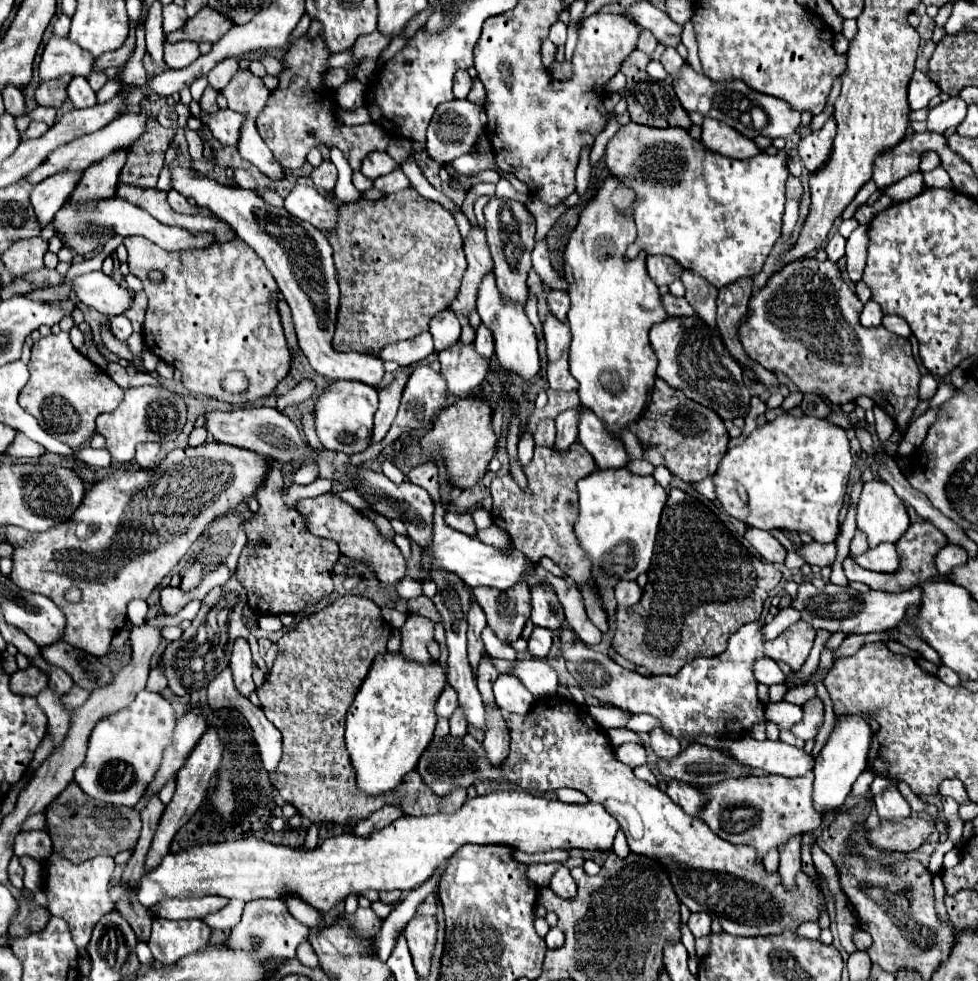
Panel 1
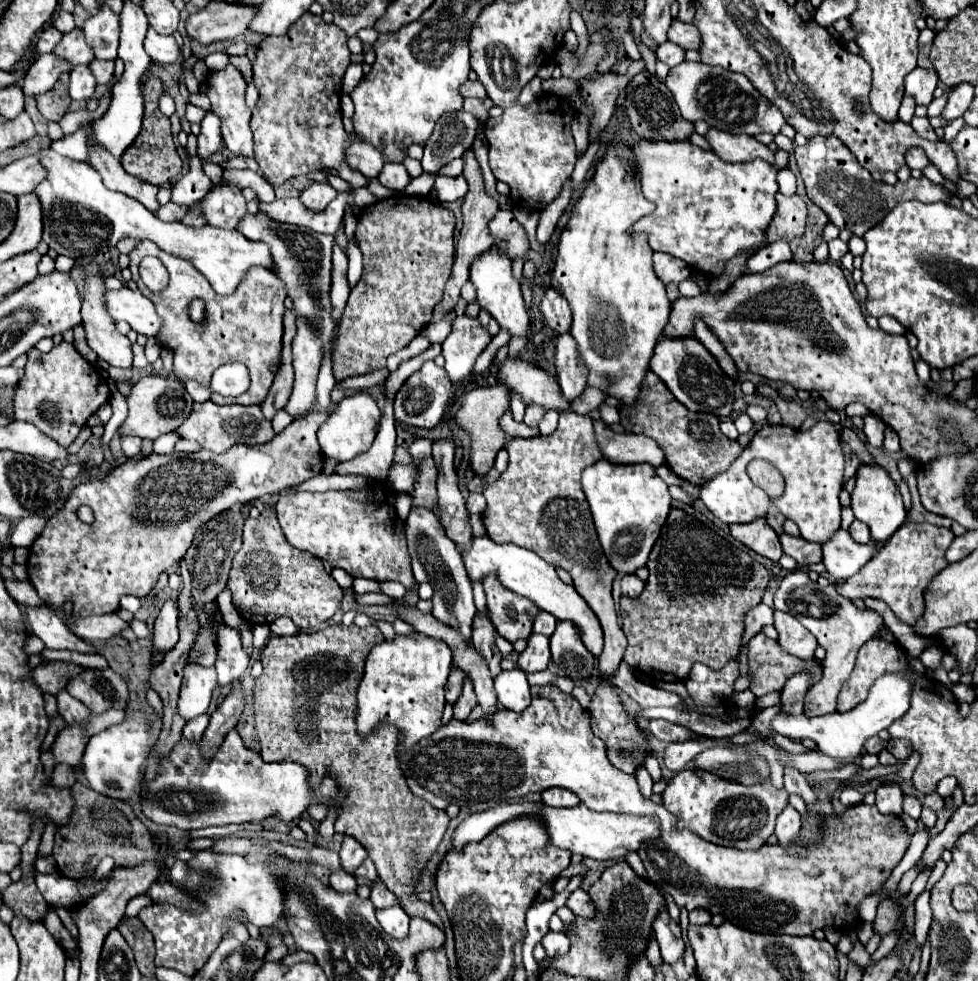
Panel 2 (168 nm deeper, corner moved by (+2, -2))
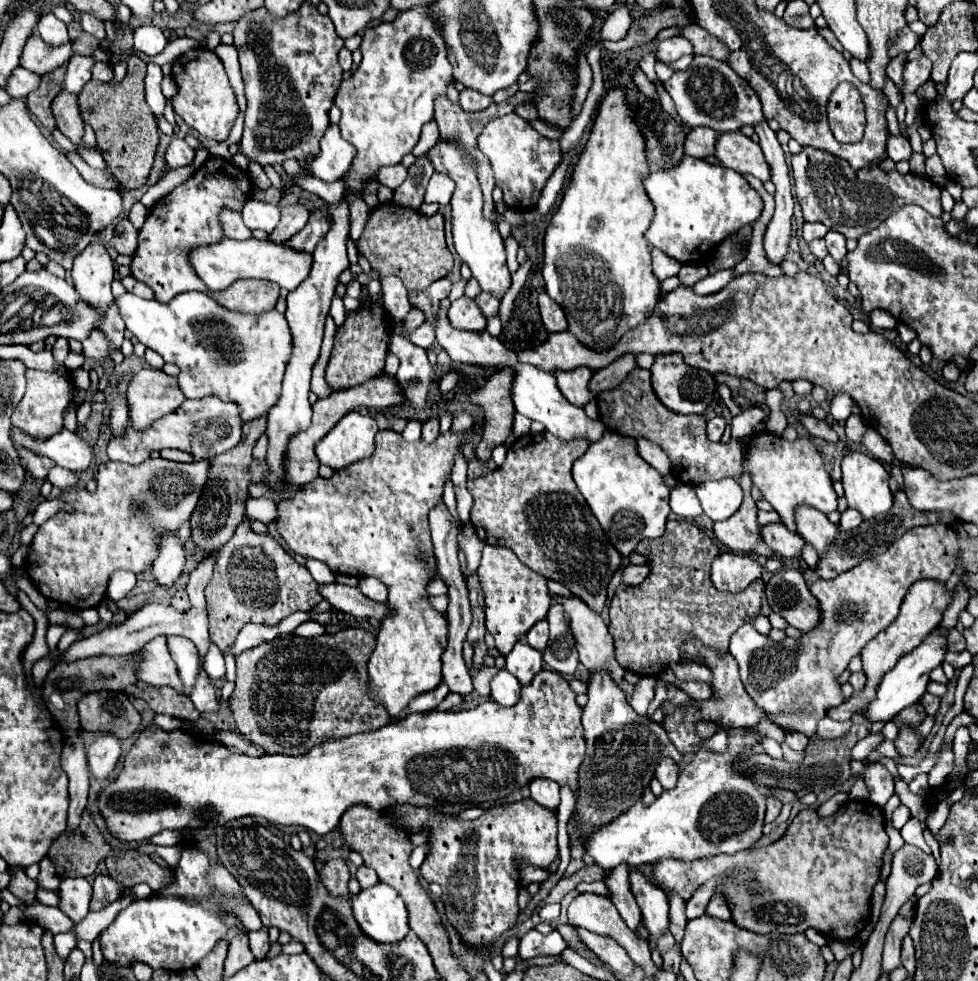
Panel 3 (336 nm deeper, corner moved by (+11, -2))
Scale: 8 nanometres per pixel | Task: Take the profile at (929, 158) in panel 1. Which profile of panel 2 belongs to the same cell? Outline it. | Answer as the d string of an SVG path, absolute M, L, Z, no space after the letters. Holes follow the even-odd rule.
M911 147L911 149L907 149L907 153L905 153L905 163L907 163L909 169L923 169L923 167L929 163L929 159L927 159L927 155L923 153L921 147Z

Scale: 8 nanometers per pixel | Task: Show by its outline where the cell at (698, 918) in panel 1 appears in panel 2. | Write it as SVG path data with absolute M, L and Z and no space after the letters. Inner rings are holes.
M693 909L689 913L689 921L693 925L707 925L707 923L711 923L711 913L707 913L705 909Z

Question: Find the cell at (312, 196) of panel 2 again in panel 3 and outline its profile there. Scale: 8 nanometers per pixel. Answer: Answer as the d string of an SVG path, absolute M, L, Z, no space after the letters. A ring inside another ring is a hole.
M302 203L282 207L282 219L280 219L278 227L270 233L270 241L282 243L282 241L290 239L294 233L298 233L306 225L308 217L310 217L310 211Z

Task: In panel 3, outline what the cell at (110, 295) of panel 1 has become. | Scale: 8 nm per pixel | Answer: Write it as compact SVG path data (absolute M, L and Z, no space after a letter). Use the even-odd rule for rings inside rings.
M186 291L176 295L170 303L146 301L132 293L124 293L116 297L118 311L126 323L126 329L144 343L148 349L160 353L164 361L172 361L180 367L178 385L188 399L200 399L204 395L216 395L222 401L234 401L240 407L240 415L244 421L266 415L268 409L280 397L280 383L284 377L284 367L292 353L292 335L288 329L288 321L276 309L268 311L260 317L232 313L212 301L206 293Z

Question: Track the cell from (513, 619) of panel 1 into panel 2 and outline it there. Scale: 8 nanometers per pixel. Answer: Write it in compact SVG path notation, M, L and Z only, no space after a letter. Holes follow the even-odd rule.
M494 573L486 576L483 587L487 593L487 609L497 633L509 643L527 639L531 635L539 607L527 597L519 597L505 589Z

